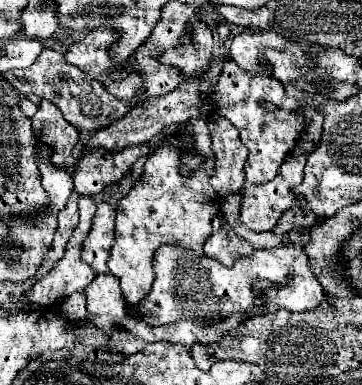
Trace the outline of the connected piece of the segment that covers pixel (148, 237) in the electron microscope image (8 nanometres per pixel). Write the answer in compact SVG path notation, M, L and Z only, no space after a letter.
M202 120L190 122L194 128L194 150L206 156L206 164L192 178L182 178L178 174L182 152L174 146L158 146L154 154L146 160L142 178L134 182L134 188L122 196L116 204L116 230L114 246L108 258L108 268L120 278L120 288L130 304L138 304L154 282L154 254L160 246L172 244L196 254L202 254L202 246L212 234L212 218L220 214L220 196L210 186L210 176L214 174L214 154L210 146L208 126Z

